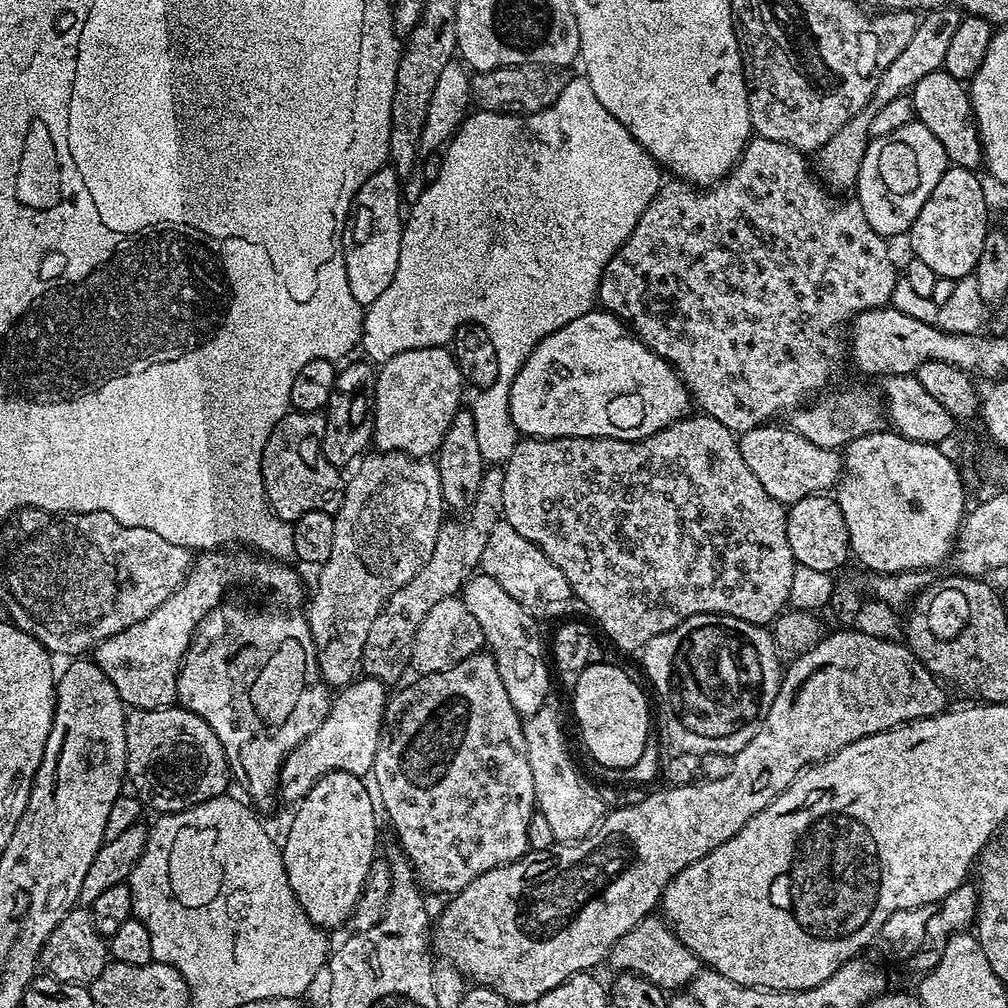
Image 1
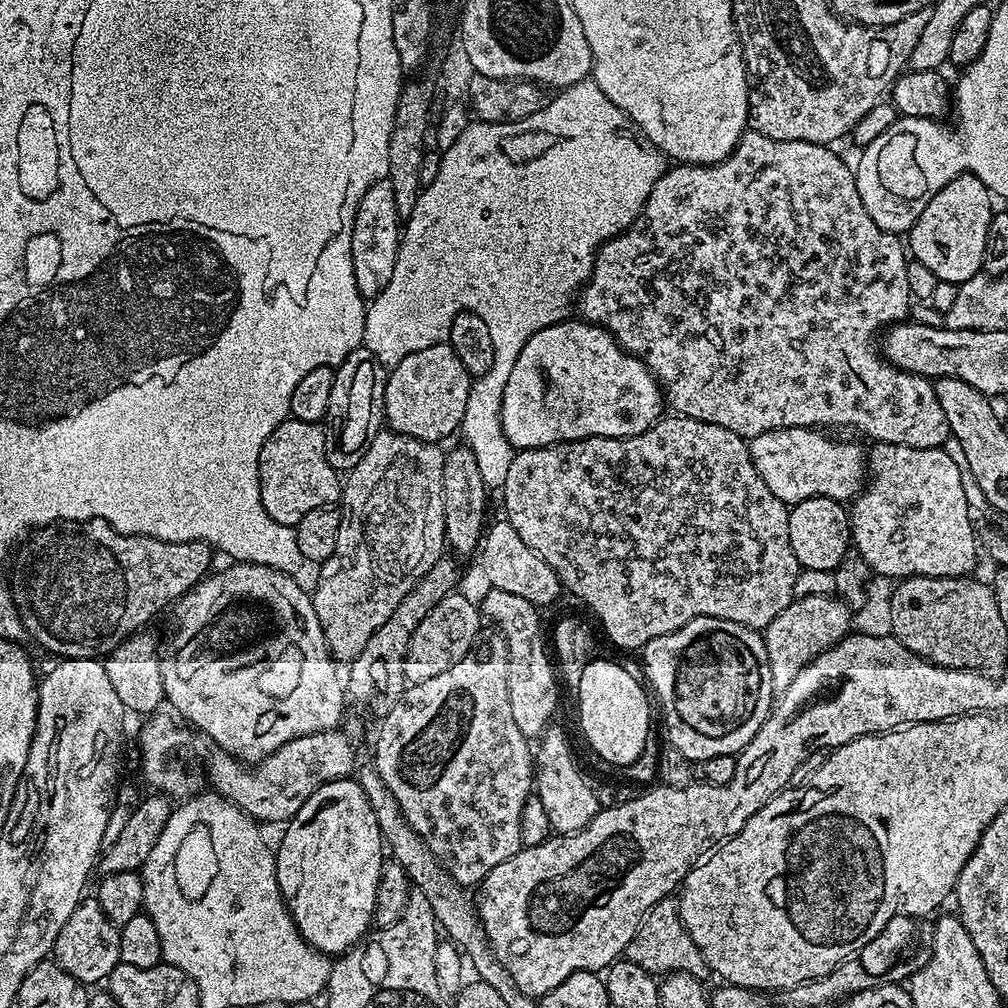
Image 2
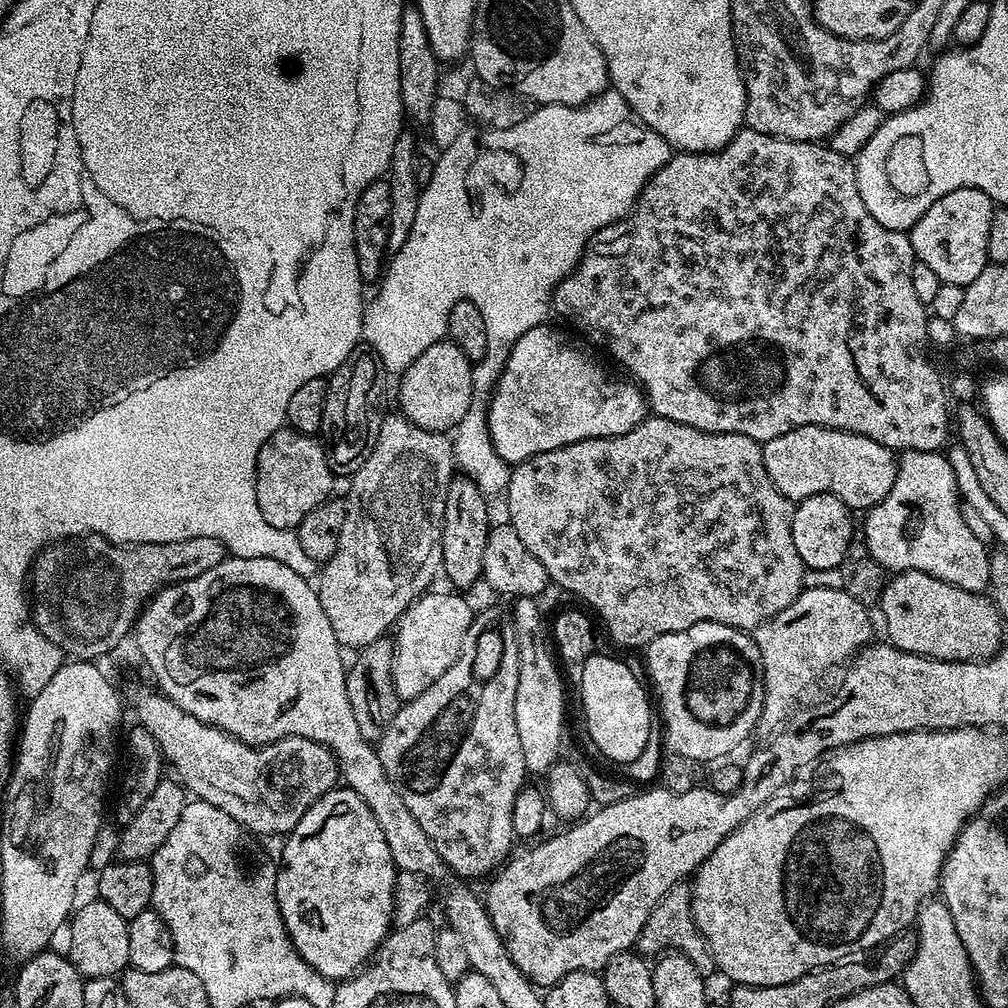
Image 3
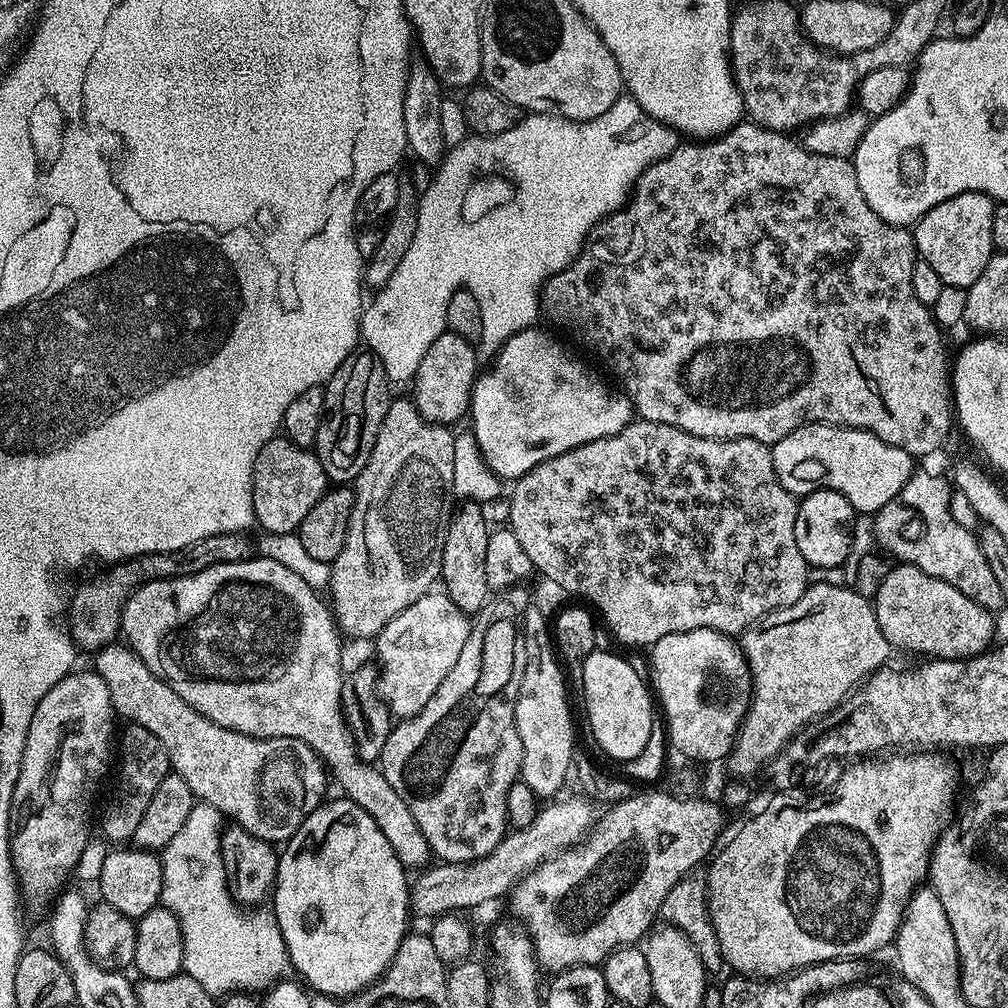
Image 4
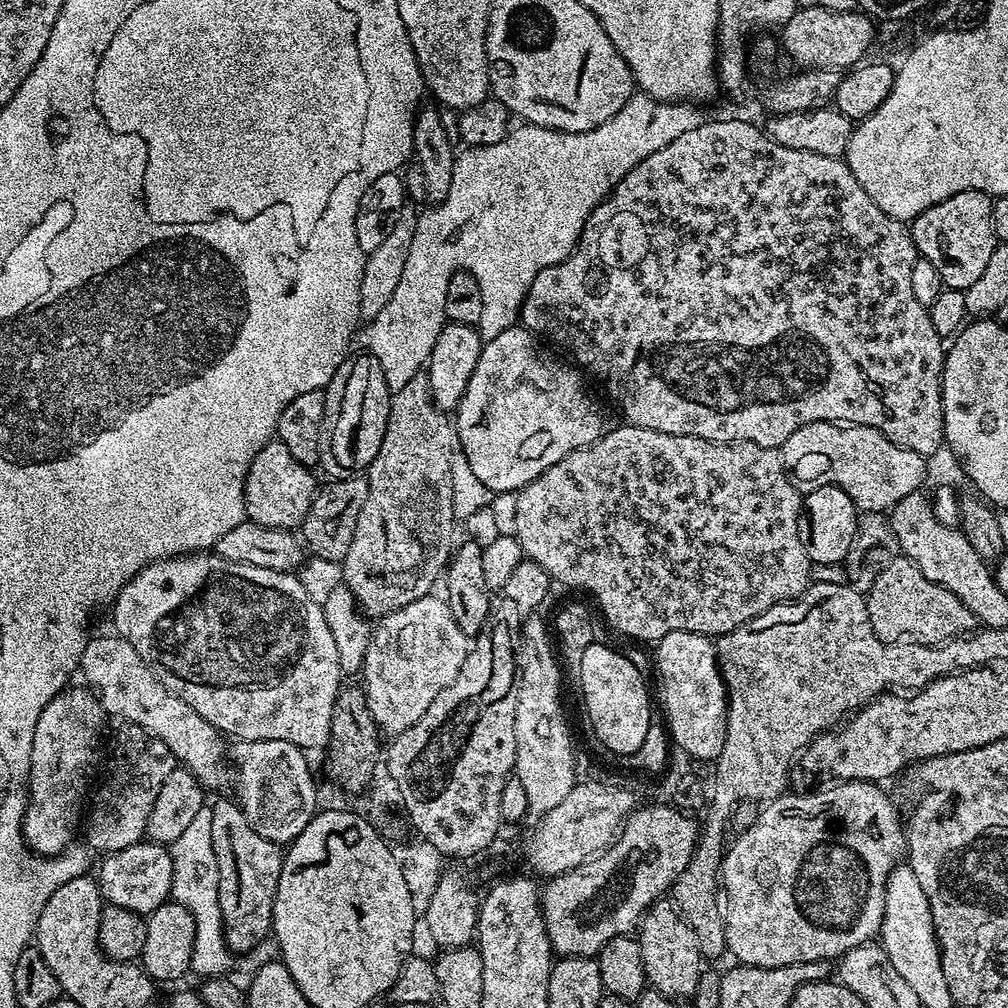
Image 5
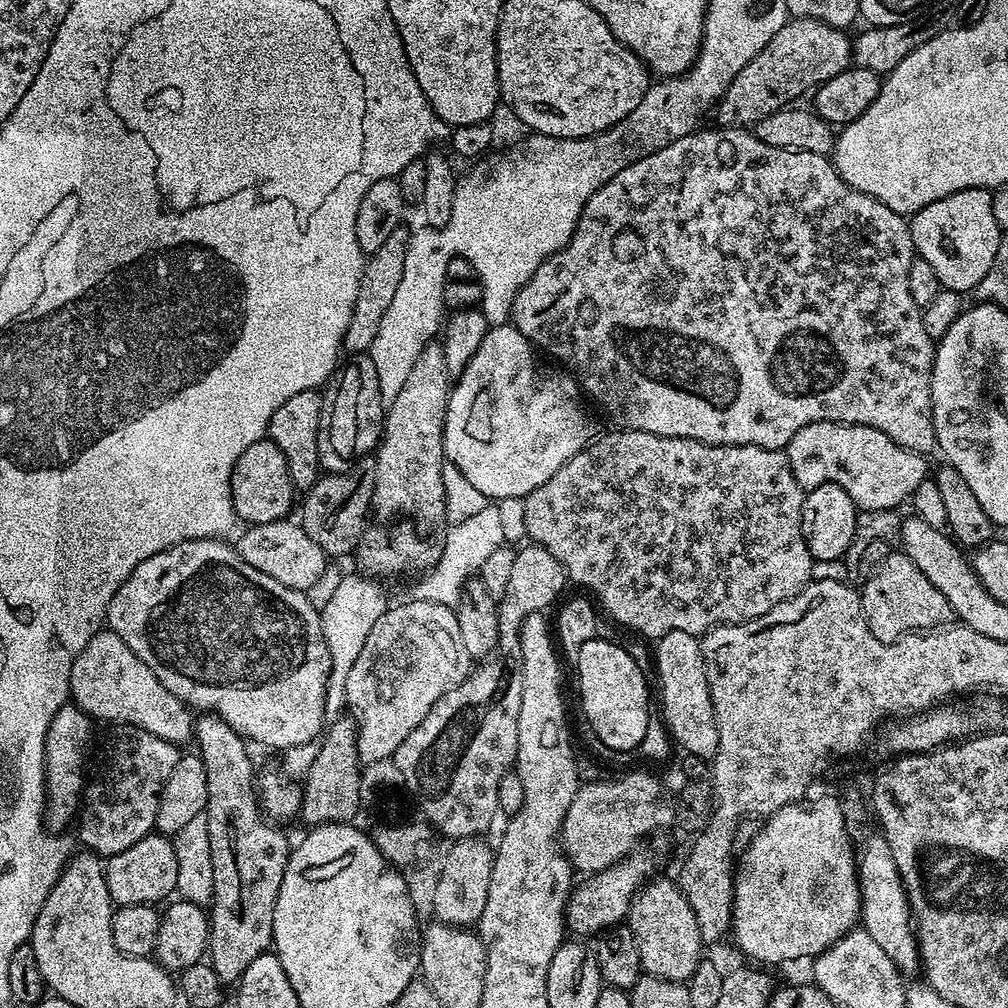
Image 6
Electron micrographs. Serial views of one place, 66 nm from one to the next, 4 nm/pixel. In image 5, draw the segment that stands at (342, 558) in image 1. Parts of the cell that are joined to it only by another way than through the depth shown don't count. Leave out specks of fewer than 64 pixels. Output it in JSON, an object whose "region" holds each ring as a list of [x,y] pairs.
{"region":[[[409,375],[399,390],[391,393],[391,398],[382,446],[372,465],[366,469],[366,503],[362,505],[362,514],[358,514],[358,526],[354,526],[350,550],[346,550],[342,561],[342,576],[348,582],[356,580],[354,591],[357,601],[367,605],[376,604],[379,600],[392,600],[392,608],[401,608],[435,589],[432,587],[439,576],[441,579],[454,551],[452,527],[458,524],[458,520],[454,512],[450,460],[457,439],[449,413],[432,400],[427,375]]]}

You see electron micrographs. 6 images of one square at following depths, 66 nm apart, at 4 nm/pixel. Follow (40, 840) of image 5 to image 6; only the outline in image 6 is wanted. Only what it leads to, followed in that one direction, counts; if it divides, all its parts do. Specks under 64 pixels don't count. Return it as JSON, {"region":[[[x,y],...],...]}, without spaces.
{"region":[[[72,702],[60,708],[50,722],[44,747],[44,822],[49,829],[60,830],[56,828],[64,828],[68,823],[69,827],[80,811],[80,797],[84,794],[86,783],[84,767],[88,764],[88,747],[92,744],[92,727],[92,717]]]}

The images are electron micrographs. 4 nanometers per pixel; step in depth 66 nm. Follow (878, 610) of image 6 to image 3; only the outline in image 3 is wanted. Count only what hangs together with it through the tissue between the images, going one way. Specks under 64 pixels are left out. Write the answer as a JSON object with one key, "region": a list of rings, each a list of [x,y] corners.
{"region":[[[921,572],[895,573],[884,585],[884,589],[878,601],[878,609],[879,608],[881,614],[884,615],[884,628],[888,631],[887,639],[893,646],[901,648],[903,652],[913,652],[919,656],[927,656],[929,660],[989,660],[990,657],[999,652],[1001,644],[1005,643],[1006,640],[1006,636],[1004,636],[1004,628],[1006,628],[1005,621],[1000,619],[998,610],[993,606],[991,599],[989,599],[987,595],[979,592],[971,592],[970,590],[962,590],[958,586],[942,582],[930,574],[922,574]]]}

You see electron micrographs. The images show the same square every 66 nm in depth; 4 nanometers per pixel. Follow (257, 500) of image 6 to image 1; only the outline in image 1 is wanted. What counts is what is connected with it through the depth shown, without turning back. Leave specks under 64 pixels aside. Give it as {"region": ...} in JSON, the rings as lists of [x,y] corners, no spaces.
{"region":[[[289,410],[276,423],[266,446],[262,450],[262,482],[264,496],[272,513],[291,521],[294,514],[302,512],[326,512],[335,514],[344,500],[341,469],[336,468],[322,454],[322,438],[326,430],[325,413],[297,412]]]}

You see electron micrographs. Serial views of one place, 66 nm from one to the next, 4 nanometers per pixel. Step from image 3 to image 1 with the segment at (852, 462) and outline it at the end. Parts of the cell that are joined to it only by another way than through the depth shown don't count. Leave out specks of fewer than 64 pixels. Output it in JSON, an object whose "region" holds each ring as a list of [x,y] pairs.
{"region":[[[769,422],[738,436],[742,462],[746,462],[754,478],[762,482],[762,490],[785,506],[794,505],[807,496],[827,493],[828,487],[831,484],[833,487],[842,475],[841,453],[814,446],[814,442],[802,438],[802,434],[792,431],[791,427],[775,428],[774,424]]]}

